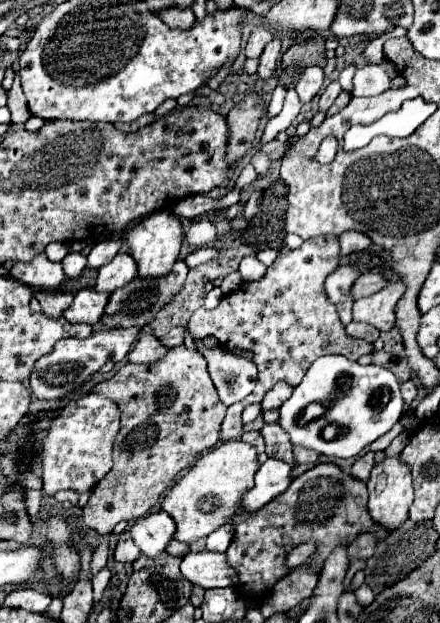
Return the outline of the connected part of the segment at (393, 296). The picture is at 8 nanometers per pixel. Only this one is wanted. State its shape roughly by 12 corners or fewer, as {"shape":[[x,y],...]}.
{"shape":[[389,283],[353,303],[353,321],[379,331],[395,325],[405,285]]}

